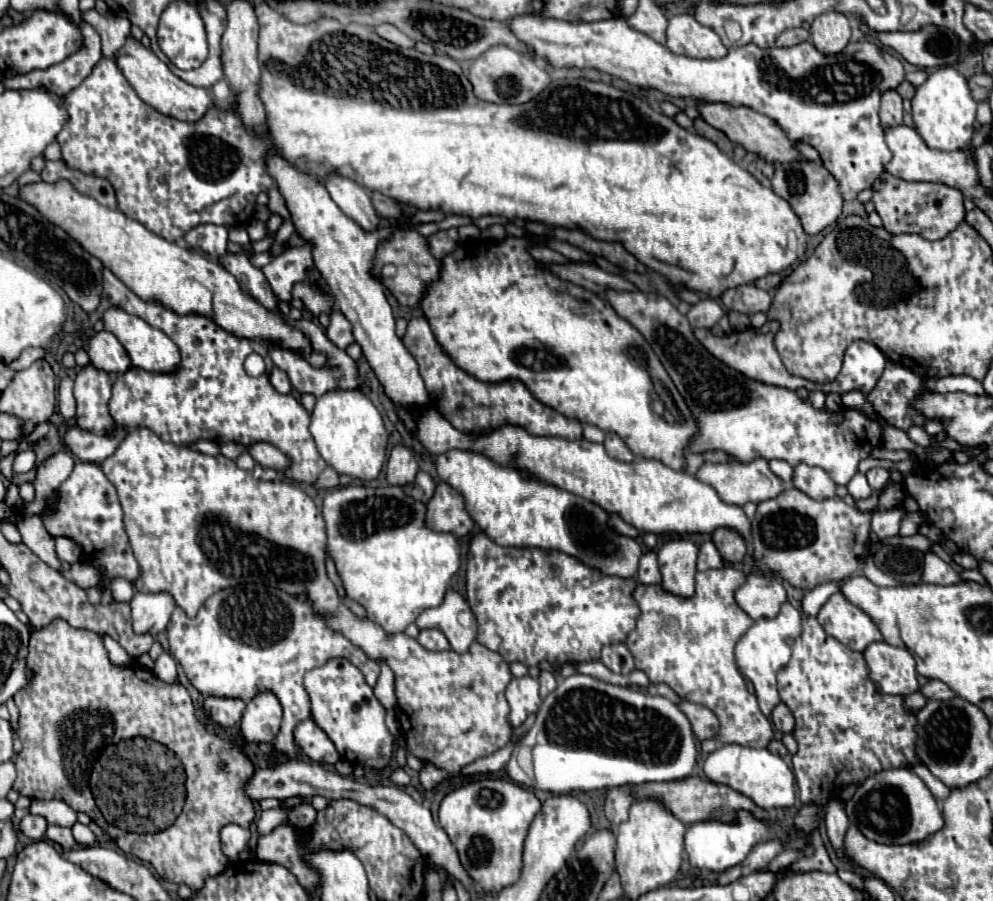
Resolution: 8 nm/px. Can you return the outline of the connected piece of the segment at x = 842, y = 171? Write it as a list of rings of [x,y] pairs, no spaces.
[[[518,15],[508,21],[508,27],[538,59],[556,69],[598,69],[672,97],[746,105],[774,119],[790,141],[804,141],[820,153],[826,169],[838,179],[846,201],[854,201],[860,191],[870,189],[892,159],[878,117],[880,97],[884,81],[886,91],[896,89],[906,75],[902,61],[876,43],[848,43],[844,53],[828,57],[810,41],[786,49],[760,49],[750,43],[732,47],[722,59],[694,59],[672,53],[648,35],[630,29],[620,17],[588,23]]]

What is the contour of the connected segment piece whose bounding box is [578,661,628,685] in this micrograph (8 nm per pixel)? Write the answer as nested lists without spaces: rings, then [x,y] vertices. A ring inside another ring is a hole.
[[[600,661],[580,663],[580,665],[578,665],[578,671],[580,671],[580,673],[584,673],[584,675],[590,675],[590,677],[596,677],[596,679],[600,679],[600,681],[604,681],[604,683],[614,683],[614,685],[628,685],[628,683],[626,683],[626,679],[628,679],[628,677],[612,673],[612,671],[610,671],[608,667],[604,667]]]

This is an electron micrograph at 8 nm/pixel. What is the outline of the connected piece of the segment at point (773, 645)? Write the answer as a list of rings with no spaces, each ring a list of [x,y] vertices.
[[[788,601],[780,607],[780,613],[772,619],[758,619],[754,621],[754,625],[740,637],[740,641],[736,643],[736,665],[740,667],[740,673],[744,677],[748,677],[756,689],[756,697],[758,697],[758,705],[760,711],[768,717],[772,713],[772,709],[780,703],[778,697],[778,669],[784,667],[790,661],[792,649],[790,649],[790,639],[796,639],[802,631],[802,615],[798,609],[794,609]]]

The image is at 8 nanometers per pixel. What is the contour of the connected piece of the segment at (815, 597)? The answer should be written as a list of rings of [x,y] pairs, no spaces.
[[[824,583],[824,585],[818,585],[816,589],[810,589],[804,593],[804,599],[802,599],[802,613],[818,613],[820,607],[828,601],[828,597],[832,593],[838,591],[838,585],[840,583]]]

